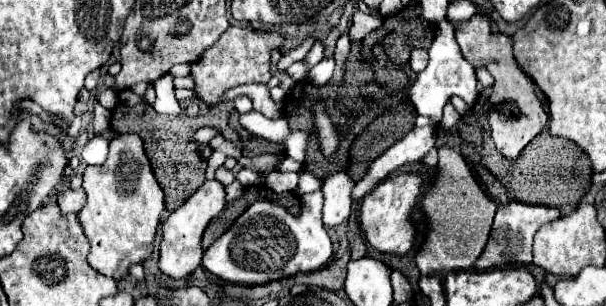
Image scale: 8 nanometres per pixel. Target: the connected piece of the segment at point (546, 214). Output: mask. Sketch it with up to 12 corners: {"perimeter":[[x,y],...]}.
{"perimeter":[[499,207],[475,269],[533,261],[533,235],[559,209]]}

